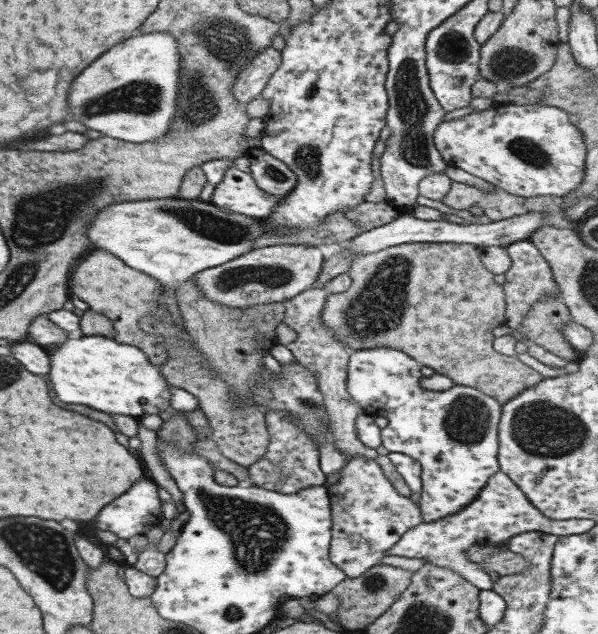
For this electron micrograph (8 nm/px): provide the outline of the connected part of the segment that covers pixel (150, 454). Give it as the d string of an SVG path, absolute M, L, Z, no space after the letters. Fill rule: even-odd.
M142 423L138 426L138 436L142 440L142 462L146 466L146 474L152 478L158 486L167 490L175 504L183 503L184 495L180 492L178 485L161 462L158 453L157 431L146 428Z

